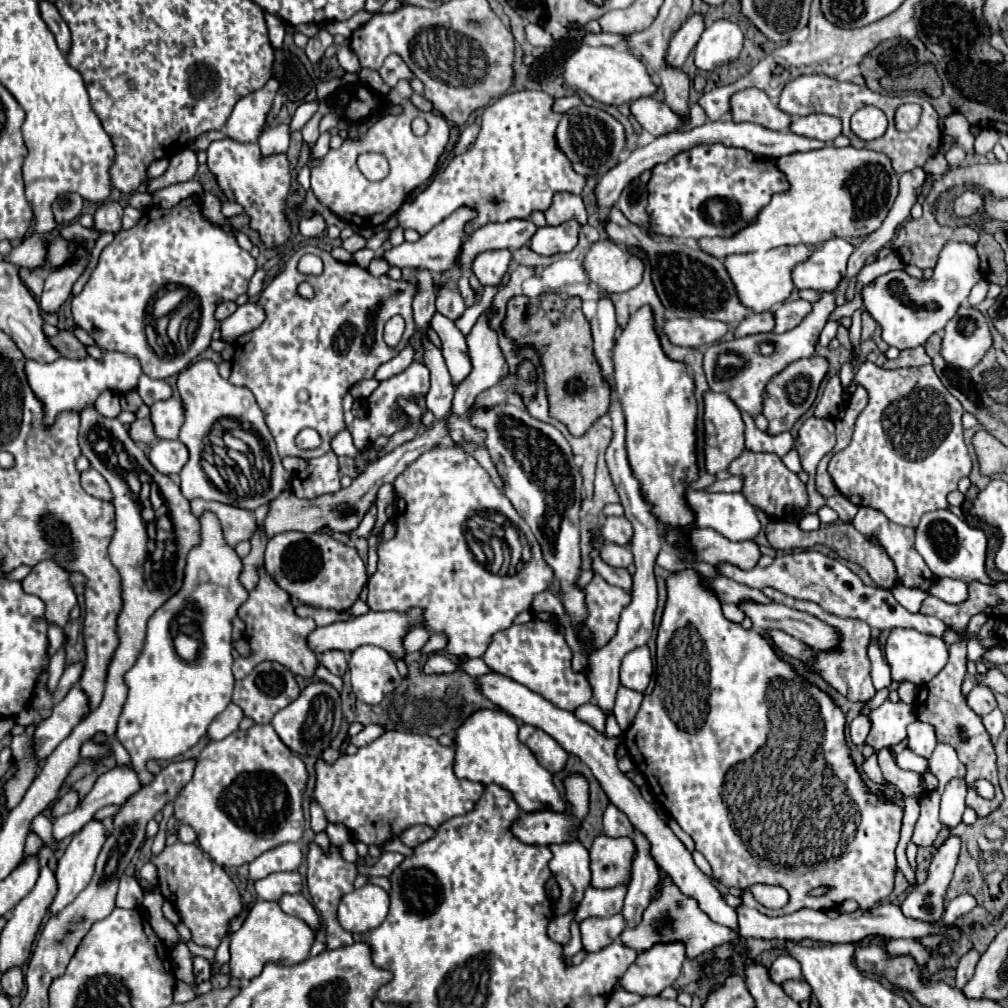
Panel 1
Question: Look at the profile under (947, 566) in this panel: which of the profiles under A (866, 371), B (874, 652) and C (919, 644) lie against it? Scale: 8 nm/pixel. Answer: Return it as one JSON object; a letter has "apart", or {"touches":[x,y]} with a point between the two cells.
{"A":{"touches":[929,511]},"B":"apart","C":"apart"}

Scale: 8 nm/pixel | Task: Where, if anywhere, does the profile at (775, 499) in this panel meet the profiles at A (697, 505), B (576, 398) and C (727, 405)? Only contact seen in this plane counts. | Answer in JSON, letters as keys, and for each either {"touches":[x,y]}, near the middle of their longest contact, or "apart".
{"A":{"touches":[747,499]},"B":"apart","C":{"touches":[733,459]}}

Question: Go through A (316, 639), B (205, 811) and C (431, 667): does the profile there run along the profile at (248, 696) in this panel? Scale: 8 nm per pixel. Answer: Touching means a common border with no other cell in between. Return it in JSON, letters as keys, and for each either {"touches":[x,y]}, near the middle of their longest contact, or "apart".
{"A":"apart","B":{"touches":[262,723]},"C":"apart"}

